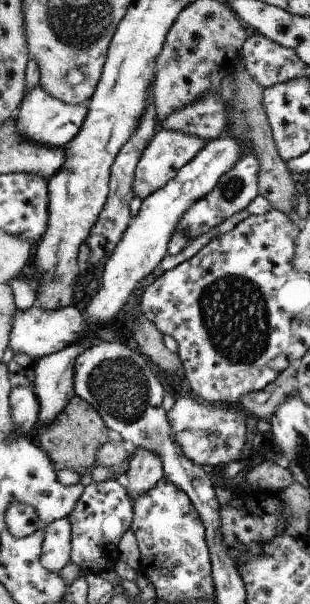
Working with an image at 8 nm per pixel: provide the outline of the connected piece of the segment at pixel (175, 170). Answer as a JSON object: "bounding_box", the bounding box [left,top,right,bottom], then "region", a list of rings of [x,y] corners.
{"bounding_box":[133,128,207,200],"region":[[[158,128],[154,137],[143,150],[139,163],[135,169],[133,181],[134,196],[144,200],[154,194],[155,191],[162,190],[179,173],[183,166],[186,166],[193,158],[207,145],[205,139],[199,139],[197,135],[191,135],[183,131],[173,131],[173,129]]]}

